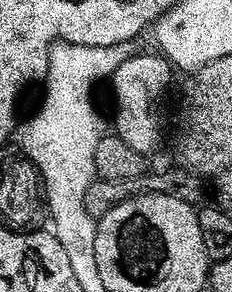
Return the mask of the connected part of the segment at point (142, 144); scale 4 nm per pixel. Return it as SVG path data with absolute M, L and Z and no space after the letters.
M131 53L110 75L112 94L116 97L115 133L126 140L134 152L145 156L151 155L151 150L158 149L164 142L164 101L174 75L168 59L156 54Z

